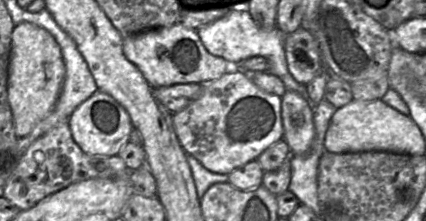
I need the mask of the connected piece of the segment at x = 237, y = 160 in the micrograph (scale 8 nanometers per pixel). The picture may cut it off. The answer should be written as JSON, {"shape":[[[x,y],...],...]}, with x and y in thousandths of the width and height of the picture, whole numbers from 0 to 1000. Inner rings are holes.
{"shape":[[[540,294],[540,317],[523,344],[474,385],[474,430],[427,502],[404,516],[404,552],[434,692],[451,701],[486,769],[538,792],[549,765],[603,719],[622,674],[664,629],[660,439],[608,403],[592,371],[587,335]]]}

